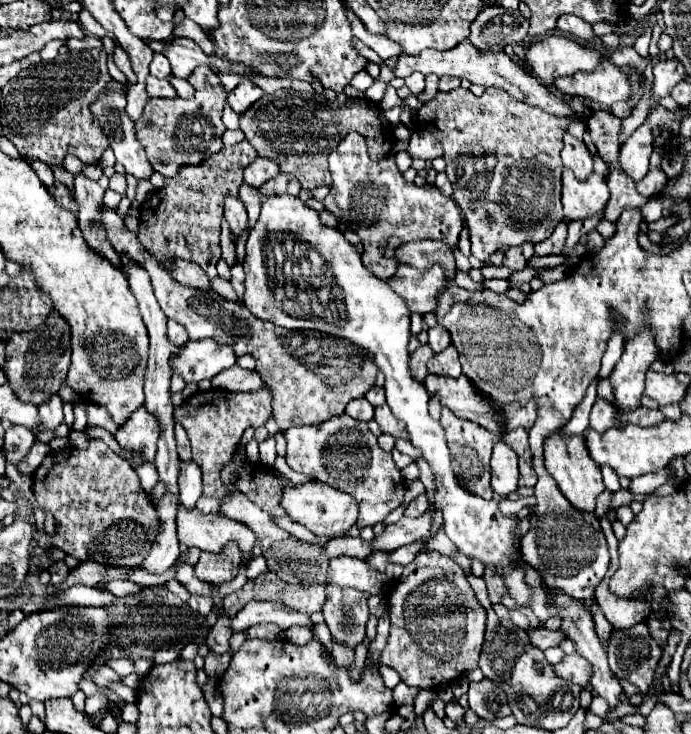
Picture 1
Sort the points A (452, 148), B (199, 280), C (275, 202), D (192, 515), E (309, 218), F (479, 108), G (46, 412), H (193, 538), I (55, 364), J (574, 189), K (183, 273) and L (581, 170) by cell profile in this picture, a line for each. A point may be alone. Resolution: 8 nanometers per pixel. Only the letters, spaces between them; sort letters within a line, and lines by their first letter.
A F
B K
C E
D H
G
I
J
L

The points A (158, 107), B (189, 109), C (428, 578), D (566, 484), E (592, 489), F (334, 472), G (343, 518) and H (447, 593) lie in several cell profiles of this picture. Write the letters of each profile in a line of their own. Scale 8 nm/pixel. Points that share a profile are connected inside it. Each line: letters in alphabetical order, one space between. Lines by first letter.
A B
C H
D E
F
G

